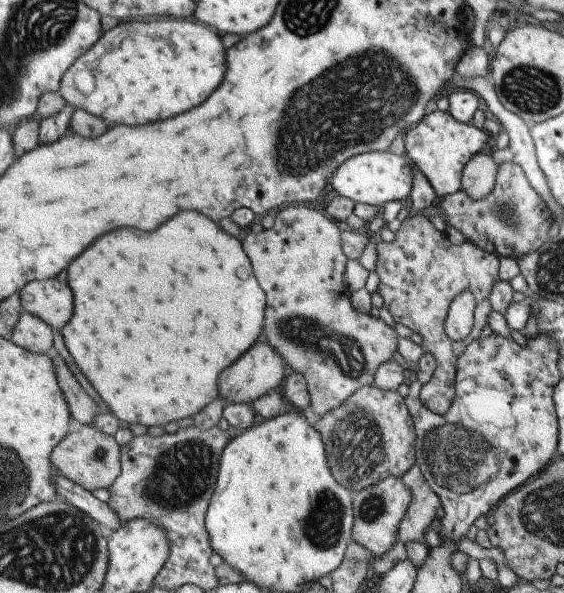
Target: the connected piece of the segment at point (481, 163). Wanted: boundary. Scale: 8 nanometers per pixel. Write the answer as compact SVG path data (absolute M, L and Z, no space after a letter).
M491 151L478 154L465 168L462 174L462 189L473 200L483 200L489 196L496 185L499 166L493 160Z

